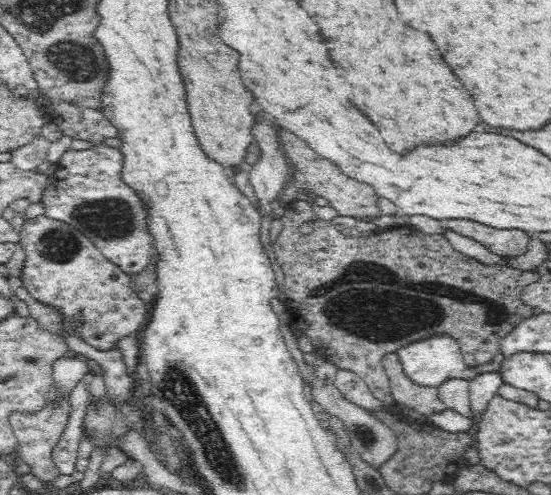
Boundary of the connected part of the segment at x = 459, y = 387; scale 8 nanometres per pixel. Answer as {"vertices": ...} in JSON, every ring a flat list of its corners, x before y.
{"vertices":[[449,379,436,389,447,413,459,415,464,420,471,418,472,408,470,407,468,380]]}

